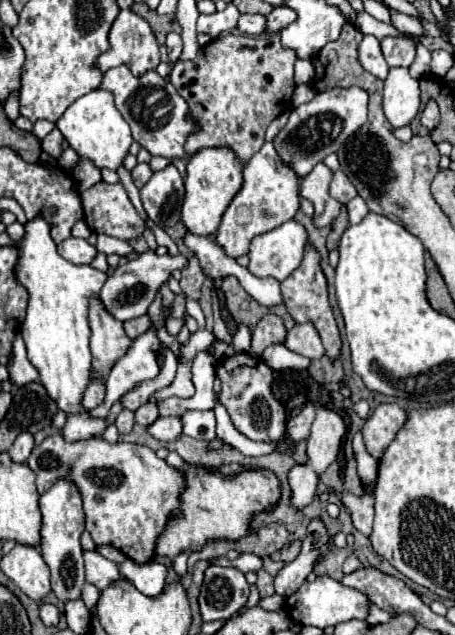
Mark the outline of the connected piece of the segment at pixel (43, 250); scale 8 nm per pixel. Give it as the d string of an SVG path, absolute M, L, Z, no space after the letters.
M38 216L36 220L26 224L26 236L16 244L20 250L20 260L16 266L16 278L22 286L26 286L30 294L28 302L28 314L20 328L20 334L24 338L28 360L40 374L40 384L48 390L48 396L58 404L58 410L66 412L66 424L62 428L66 442L78 442L88 438L98 438L104 434L104 430L116 422L116 414L120 410L132 410L136 412L142 404L148 402L148 398L166 386L172 384L176 376L176 356L166 346L162 348L166 356L166 364L162 366L160 374L148 382L142 382L138 388L132 388L126 392L120 400L116 400L110 408L110 414L106 418L94 418L90 412L82 406L84 390L90 384L92 374L92 354L90 354L90 326L88 326L88 300L92 294L100 292L104 286L104 278L108 278L106 272L100 272L92 266L74 266L72 262L64 260L54 240L50 238L50 224Z

